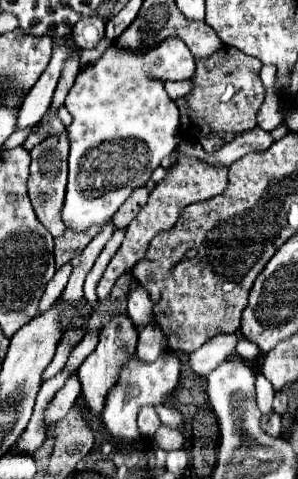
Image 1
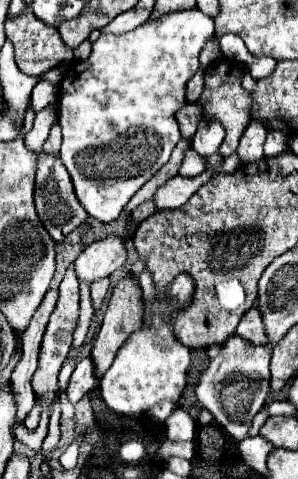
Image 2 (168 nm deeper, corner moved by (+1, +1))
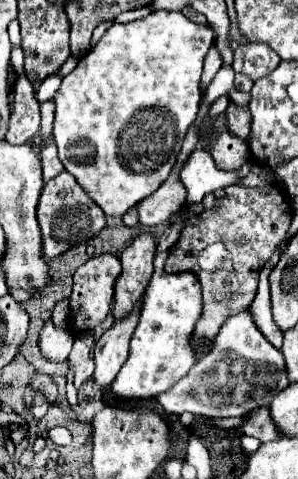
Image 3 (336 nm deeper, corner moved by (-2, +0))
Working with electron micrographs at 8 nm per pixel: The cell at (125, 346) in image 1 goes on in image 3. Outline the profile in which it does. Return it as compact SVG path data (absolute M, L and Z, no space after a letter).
M144 233L132 241L120 255L122 273L114 285L114 321L124 319L140 303L150 277L152 261L156 255L156 241L150 233Z

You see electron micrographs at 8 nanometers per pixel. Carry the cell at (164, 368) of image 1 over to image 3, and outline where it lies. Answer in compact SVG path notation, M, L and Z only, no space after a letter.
M168 251L158 253L154 259L154 273L152 281L148 285L148 293L144 293L144 301L140 307L140 319L136 325L136 331L130 341L130 355L126 363L122 365L120 373L116 375L112 383L112 393L120 399L150 399L158 397L160 393L166 393L172 389L182 377L188 375L192 365L196 363L194 351L190 347L190 337L194 331L194 323L198 321L202 313L202 295L200 295L200 281L194 273L166 273L164 271L164 261L168 257Z

